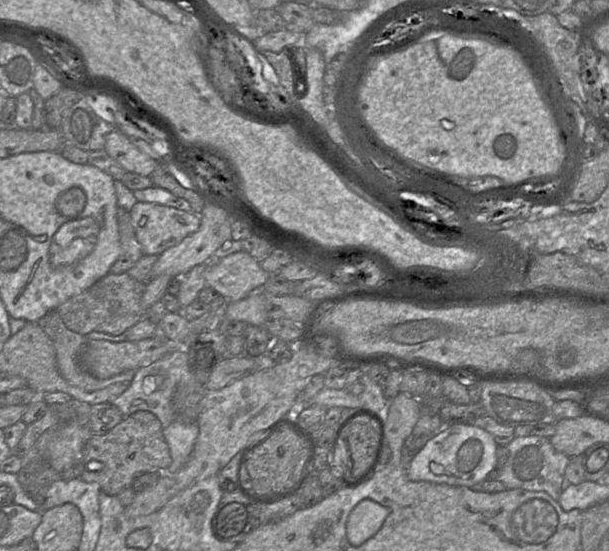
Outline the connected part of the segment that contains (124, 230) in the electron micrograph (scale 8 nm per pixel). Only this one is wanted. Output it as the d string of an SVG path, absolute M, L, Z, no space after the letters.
M118 207L118 229L120 236L121 254L114 262L110 273L126 273L144 255L138 242L135 229L131 222L130 212Z

